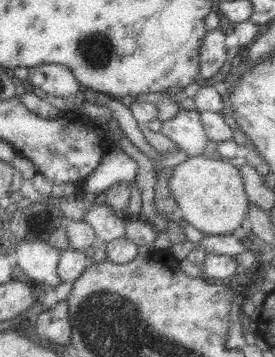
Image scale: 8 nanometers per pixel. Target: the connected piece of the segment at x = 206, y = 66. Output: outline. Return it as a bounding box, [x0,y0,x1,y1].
[199,28,227,79]

